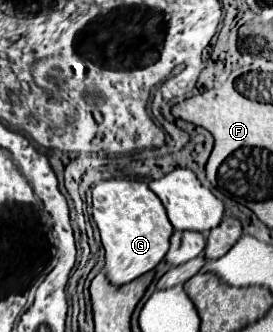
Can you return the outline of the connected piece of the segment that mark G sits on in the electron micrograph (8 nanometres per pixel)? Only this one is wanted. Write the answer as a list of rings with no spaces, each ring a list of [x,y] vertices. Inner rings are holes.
[[[108,179],[92,189],[94,221],[100,229],[106,251],[106,275],[110,283],[124,285],[132,279],[152,271],[166,255],[168,241],[174,231],[166,219],[166,209],[144,181]]]

